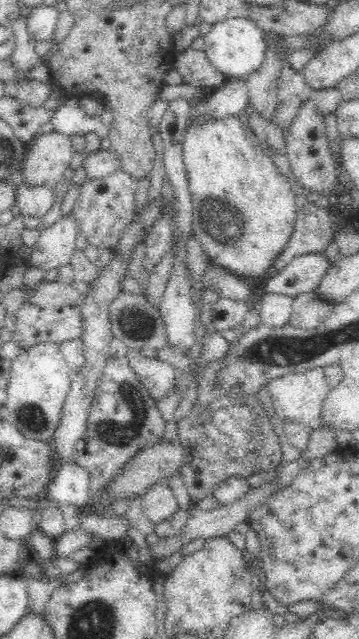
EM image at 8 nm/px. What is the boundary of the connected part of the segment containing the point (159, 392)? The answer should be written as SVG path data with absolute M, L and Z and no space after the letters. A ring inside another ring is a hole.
M133 348L129 349L128 356L129 364L145 386L145 390L149 392L149 396L156 403L161 402L173 389L176 389L178 371L173 365L164 360L159 360L157 357L143 356L139 353L139 350Z

